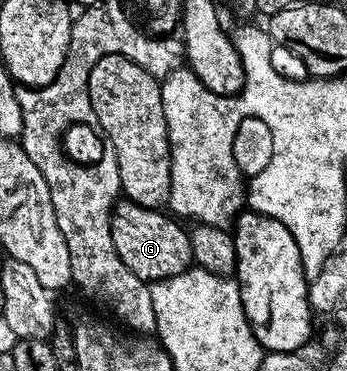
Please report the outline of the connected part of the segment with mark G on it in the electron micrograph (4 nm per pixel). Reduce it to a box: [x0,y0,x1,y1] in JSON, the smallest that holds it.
[111,200,194,283]

